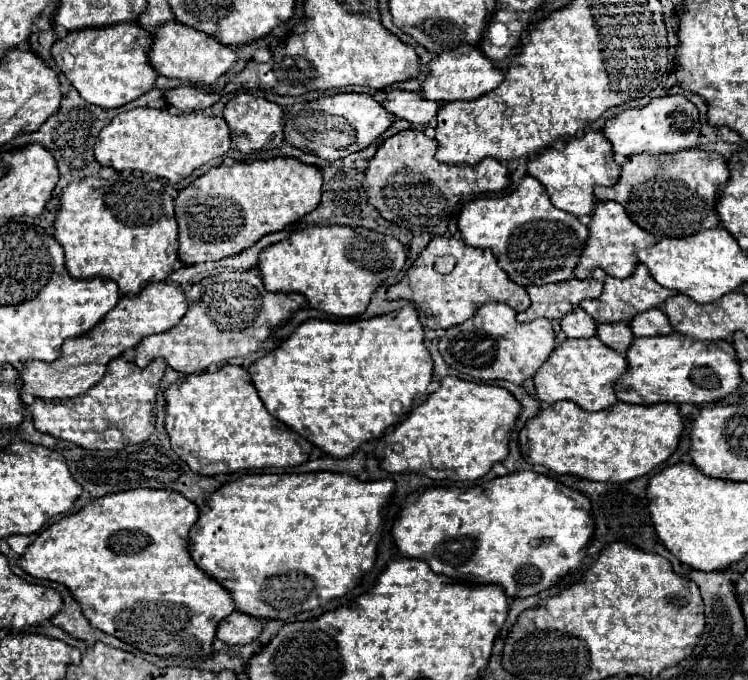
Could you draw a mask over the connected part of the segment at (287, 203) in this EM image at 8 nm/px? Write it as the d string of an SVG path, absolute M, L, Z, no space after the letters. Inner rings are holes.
M271 158L217 166L199 176L175 198L179 224L179 258L199 264L235 256L263 236L295 224L317 208L321 200L321 172L295 158Z

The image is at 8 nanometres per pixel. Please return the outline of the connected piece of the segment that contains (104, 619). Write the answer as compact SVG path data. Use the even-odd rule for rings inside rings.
M135 488L117 492L89 502L83 510L43 530L21 556L19 566L35 578L67 586L93 628L117 636L141 652L209 658L217 624L235 610L235 604L231 594L191 560L189 530L197 518L197 506L171 490Z

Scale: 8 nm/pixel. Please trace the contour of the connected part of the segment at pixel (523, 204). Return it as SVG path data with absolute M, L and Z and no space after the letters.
M525 176L519 188L507 196L467 202L459 214L459 230L467 246L491 248L499 266L521 286L575 278L575 266L589 240L589 228L577 216L555 208L543 184L533 176Z

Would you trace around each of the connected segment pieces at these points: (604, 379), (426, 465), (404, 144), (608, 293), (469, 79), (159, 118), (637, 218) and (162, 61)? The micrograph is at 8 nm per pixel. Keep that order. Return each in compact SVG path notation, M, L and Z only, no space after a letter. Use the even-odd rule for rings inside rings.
M597 336L587 340L563 340L543 368L535 374L537 398L555 404L559 400L571 400L583 410L605 410L619 402L615 396L615 384L621 376L627 374L627 358L607 348Z
M443 378L437 392L429 394L407 420L403 420L391 434L385 434L375 448L375 458L385 472L417 472L433 480L477 480L485 476L495 462L503 462L509 454L509 436L521 414L521 402L505 388L491 384L477 384L459 378Z
M403 130L387 138L377 148L377 154L369 160L369 168L363 180L367 202L375 206L387 222L395 226L403 226L411 230L415 236L429 236L429 238L445 236L451 222L451 214L455 216L461 210L463 198L471 198L471 196L479 196L487 192L501 192L509 184L507 168L495 158L485 158L477 166L449 166L435 160L435 150L437 150L437 142L427 138L421 130Z
M639 264L637 270L629 278L625 278L625 280L607 276L603 294L599 298L595 298L595 300L583 300L581 308L589 316L593 316L597 322L627 322L629 324L629 320L633 320L639 312L645 312L649 308L659 308L673 294L675 292L663 288L661 284L655 284L655 280L651 280L651 274L647 272L647 268L643 268Z
M463 44L455 50L441 52L435 60L429 64L429 76L421 86L421 92L425 92L427 100L435 102L453 102L453 100L475 100L489 90L493 90L501 80L505 78L505 72L499 70L479 46Z
M133 108L117 114L101 132L95 144L95 160L101 166L121 170L141 170L165 178L169 182L181 182L203 164L223 158L231 148L229 126L225 118L193 112L187 116L173 116L169 110Z
M691 148L677 154L635 154L621 166L621 178L611 188L595 188L597 200L613 200L625 206L635 224L657 238L681 238L717 228L717 192L729 180L727 160L717 152Z
M167 22L155 34L155 42L149 52L149 62L157 74L179 80L183 84L185 82L213 84L235 66L237 54L233 48L219 44L217 40L213 40L211 36L205 36L203 32L191 30L189 26L183 26L179 22Z

